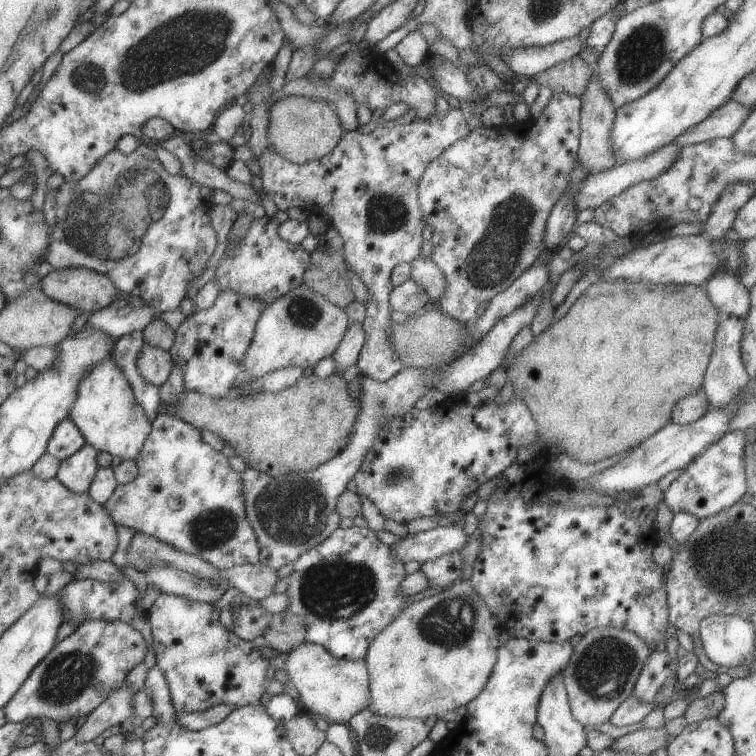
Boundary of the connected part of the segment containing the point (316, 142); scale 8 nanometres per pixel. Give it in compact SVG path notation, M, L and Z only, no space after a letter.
M287 95L273 102L269 108L267 144L273 146L273 150L289 162L302 165L329 154L342 133L336 109L323 100L314 101L307 97Z

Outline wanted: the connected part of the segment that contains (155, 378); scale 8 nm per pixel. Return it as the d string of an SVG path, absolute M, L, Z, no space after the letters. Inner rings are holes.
M143 343L137 354L136 366L139 374L148 383L161 386L167 380L174 364L168 351L159 350L159 348L153 348L153 346Z

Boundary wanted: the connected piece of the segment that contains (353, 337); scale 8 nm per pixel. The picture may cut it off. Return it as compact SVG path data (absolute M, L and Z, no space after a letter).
M348 324L341 342L337 344L337 348L330 356L334 362L333 374L342 376L343 370L347 370L347 368L351 368L353 364L356 364L365 340L364 336L362 324Z

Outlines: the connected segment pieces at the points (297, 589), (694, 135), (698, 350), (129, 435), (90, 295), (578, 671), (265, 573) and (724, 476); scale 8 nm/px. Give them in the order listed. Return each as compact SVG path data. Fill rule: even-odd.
M350 527L334 530L315 548L303 552L293 562L293 571L287 578L284 592L289 598L287 611L301 618L305 626L305 641L321 645L329 654L347 660L365 658L369 643L373 637L401 614L406 596L399 596L399 582L403 580L403 563L391 549L381 544L377 536L367 527Z
M729 99L723 106L712 110L701 122L683 130L675 140L671 140L671 144L681 148L714 138L730 138L731 134L735 134L735 130L743 124L748 113L749 108L743 108L741 104Z
M624 279L618 280L598 280L596 283L589 285L584 292L575 300L567 313L559 320L555 320L553 324L545 327L538 336L533 337L531 344L525 346L519 354L511 356L511 358L502 358L500 366L505 371L513 372L508 378L513 384L515 397L527 406L527 410L531 412L533 420L537 426L537 434L539 434L538 442L544 447L546 454L553 457L557 455L548 451L549 445L559 446L562 452L570 459L577 460L581 465L601 461L613 454L619 454L623 450L627 450L632 446L637 446L639 442L645 438L649 438L655 434L661 427L670 422L671 408L680 398L694 395L703 384L705 369L709 364L711 354L713 354L713 345L717 325L719 322L719 314L715 310L715 306L711 304L711 300L707 298L703 287L695 285L675 285L675 284L643 284L643 282L629 282ZM677 358L687 358L687 362L683 360L681 364L677 364Z
M109 355L83 374L68 418L79 429L87 444L94 446L98 452L105 451L122 461L134 461L151 432L151 421L137 404L131 385Z
M83 267L54 269L38 284L47 298L84 313L106 307L121 295L107 276Z
M595 627L583 634L561 670L571 716L587 729L607 722L615 708L632 694L649 653L647 644L625 629Z
M259 562L255 564L235 565L222 570L231 587L251 599L261 600L273 594L275 583L279 578L276 571Z
M743 430L727 431L717 442L709 445L703 454L693 459L679 477L661 493L664 505L674 513L685 511L701 520L740 501L747 488L743 460L744 446Z

